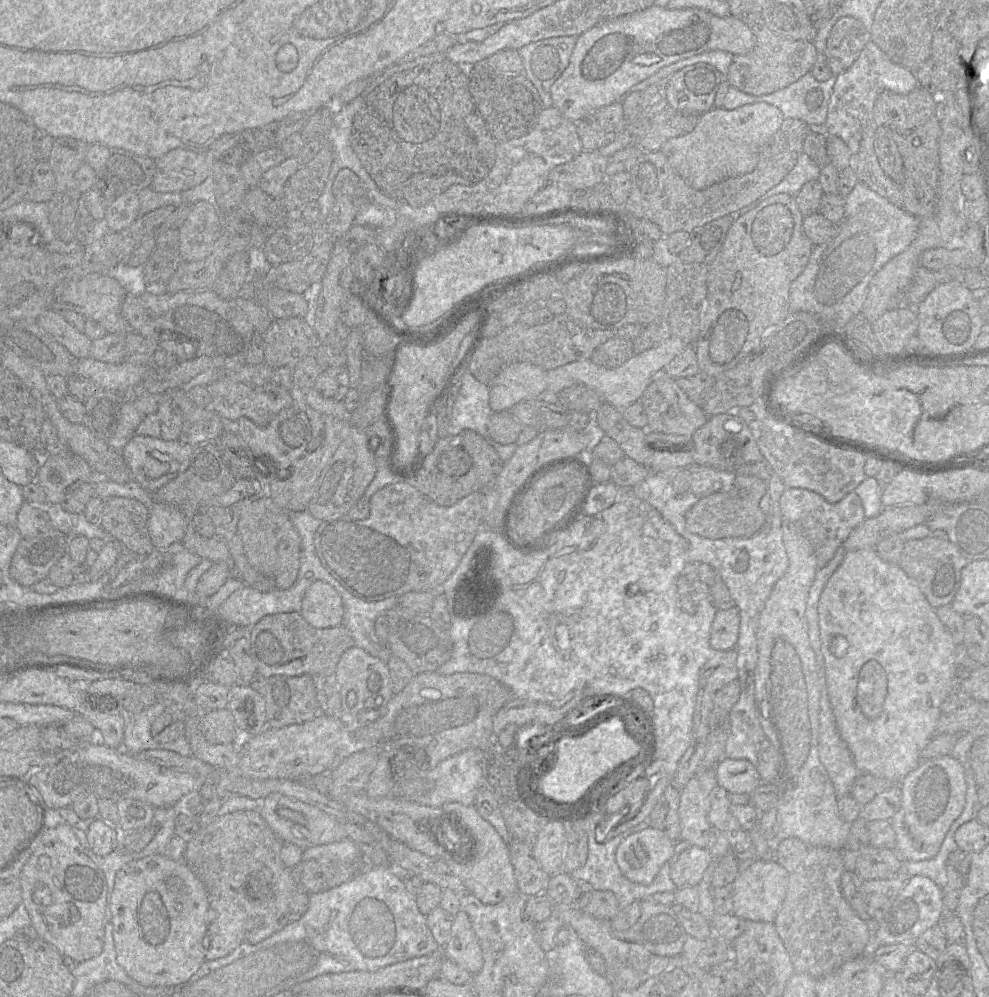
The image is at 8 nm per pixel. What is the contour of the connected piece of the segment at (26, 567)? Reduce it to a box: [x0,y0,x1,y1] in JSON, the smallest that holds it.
[10,525,69,587]

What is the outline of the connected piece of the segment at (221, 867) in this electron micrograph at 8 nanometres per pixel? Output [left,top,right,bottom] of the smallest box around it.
[183,809,309,944]

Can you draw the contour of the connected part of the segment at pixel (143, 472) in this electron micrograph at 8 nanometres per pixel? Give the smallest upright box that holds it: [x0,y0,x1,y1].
[121,436,194,493]

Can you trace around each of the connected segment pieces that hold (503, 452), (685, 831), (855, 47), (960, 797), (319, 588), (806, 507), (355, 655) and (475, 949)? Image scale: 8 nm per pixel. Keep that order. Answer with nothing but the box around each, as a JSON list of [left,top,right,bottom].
[[447,370,518,462],[680,769,718,848],[824,17,870,75],[890,755,965,861],[300,580,344,629],[780,488,866,570],[336,646,394,723],[442,911,483,974]]

